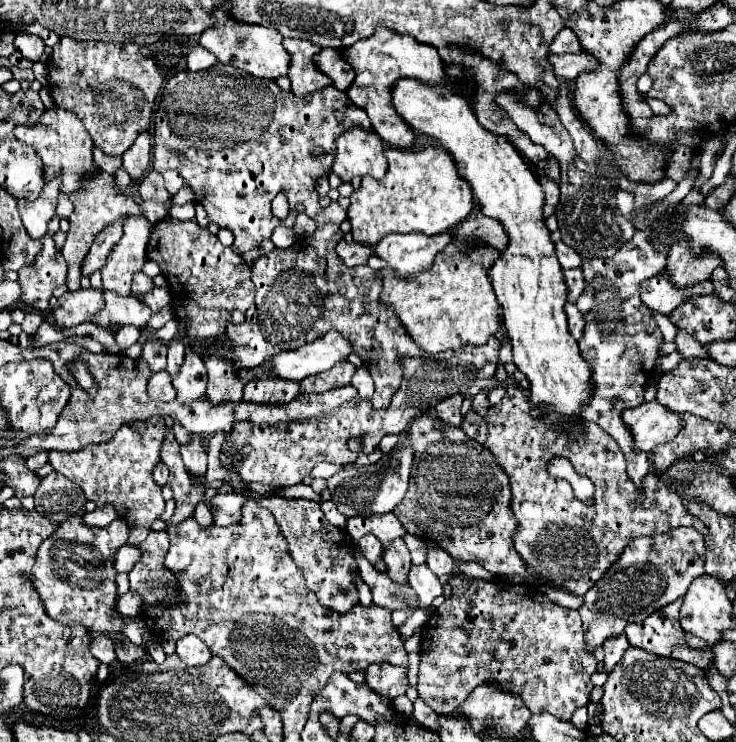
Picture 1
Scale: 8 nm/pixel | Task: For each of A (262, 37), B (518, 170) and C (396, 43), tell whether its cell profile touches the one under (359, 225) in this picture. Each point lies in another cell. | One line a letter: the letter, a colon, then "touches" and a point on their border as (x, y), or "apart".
A: apart
B: touches (459, 175)
C: touches (399, 147)

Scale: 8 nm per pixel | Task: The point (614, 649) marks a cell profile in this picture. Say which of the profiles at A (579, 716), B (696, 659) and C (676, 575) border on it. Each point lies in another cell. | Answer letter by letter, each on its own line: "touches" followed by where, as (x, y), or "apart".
A: apart
B: touches (627, 638)
C: touches (611, 636)

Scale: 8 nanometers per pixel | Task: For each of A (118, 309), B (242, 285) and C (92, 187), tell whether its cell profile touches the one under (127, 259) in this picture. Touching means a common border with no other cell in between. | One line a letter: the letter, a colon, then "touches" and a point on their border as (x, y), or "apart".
A: touches (117, 292)
B: touches (148, 240)
C: touches (134, 215)

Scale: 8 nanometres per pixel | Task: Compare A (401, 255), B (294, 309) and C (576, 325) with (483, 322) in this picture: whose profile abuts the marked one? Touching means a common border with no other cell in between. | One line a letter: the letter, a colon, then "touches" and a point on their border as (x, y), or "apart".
A: touches (420, 270)
B: touches (396, 317)
C: apart

